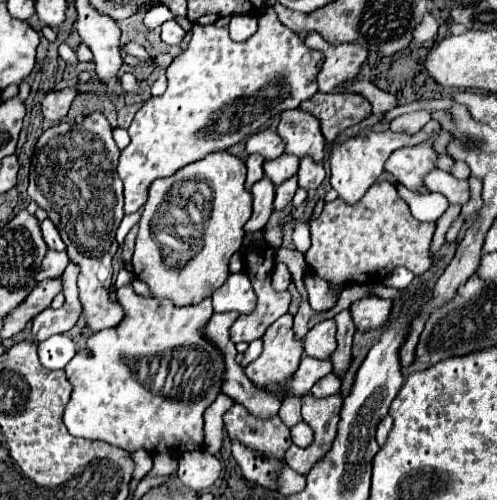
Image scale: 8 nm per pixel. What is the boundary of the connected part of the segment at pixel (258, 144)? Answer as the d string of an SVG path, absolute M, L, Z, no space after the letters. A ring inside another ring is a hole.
M264 129L246 141L246 151L260 153L264 159L276 159L284 153L284 141L274 129Z

